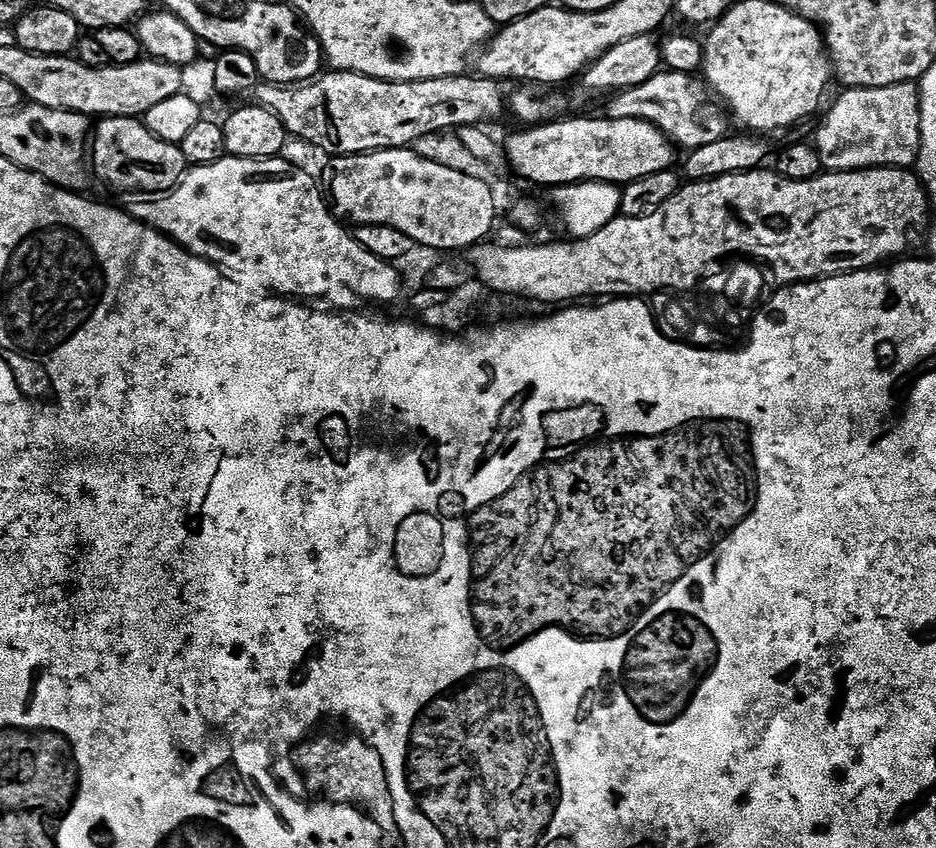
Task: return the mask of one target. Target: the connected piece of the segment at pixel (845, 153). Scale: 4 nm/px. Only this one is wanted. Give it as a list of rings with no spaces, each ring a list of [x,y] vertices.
[[[915,83],[895,84],[881,88],[849,88],[832,104],[816,132],[814,146],[818,150],[821,169],[830,172],[862,172],[865,168],[911,169],[920,156],[920,90]]]

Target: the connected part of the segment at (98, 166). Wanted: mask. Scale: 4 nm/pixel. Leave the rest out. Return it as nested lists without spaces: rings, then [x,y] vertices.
[[[106,116],[97,124],[90,140],[90,168],[95,179],[97,176],[116,192],[167,194],[179,186],[186,171],[179,144],[162,142],[135,116]]]

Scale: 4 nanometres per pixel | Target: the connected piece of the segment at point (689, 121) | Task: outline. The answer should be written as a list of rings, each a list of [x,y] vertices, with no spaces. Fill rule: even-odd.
[[[661,70],[654,78],[642,82],[642,86],[627,88],[609,100],[612,101],[608,104],[607,115],[611,119],[638,118],[650,122],[662,129],[680,150],[708,146],[712,142],[718,142],[730,132],[729,117],[725,109],[710,95],[705,81],[686,72]]]

